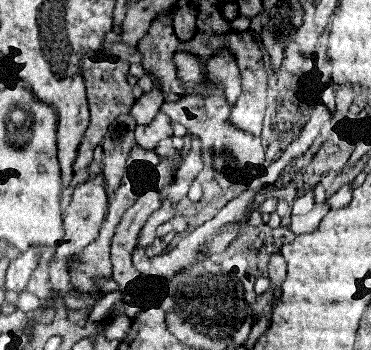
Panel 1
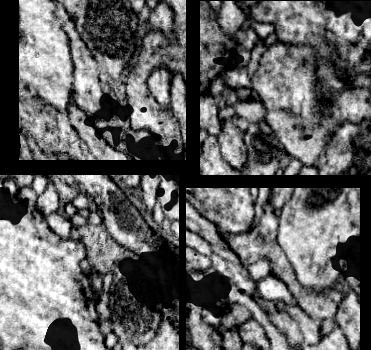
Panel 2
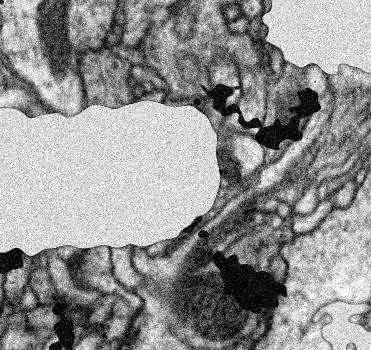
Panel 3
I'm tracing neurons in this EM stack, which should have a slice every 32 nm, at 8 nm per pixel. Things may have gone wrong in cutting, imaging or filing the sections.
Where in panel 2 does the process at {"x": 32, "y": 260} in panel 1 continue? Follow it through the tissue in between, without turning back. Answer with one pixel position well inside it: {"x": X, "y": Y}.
{"x": 352, "y": 318}

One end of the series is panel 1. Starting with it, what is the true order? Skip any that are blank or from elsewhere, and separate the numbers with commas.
1, 3, 2

